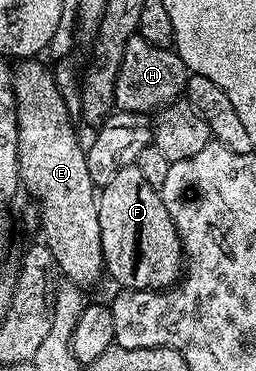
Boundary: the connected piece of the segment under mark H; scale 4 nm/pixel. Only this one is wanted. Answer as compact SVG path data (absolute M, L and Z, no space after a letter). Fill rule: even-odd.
M140 36L128 38L121 67L115 80L115 106L136 114L156 112L180 99L187 85L187 71L176 49L156 46Z

